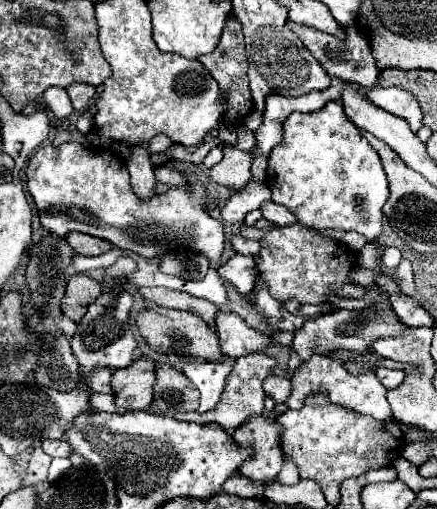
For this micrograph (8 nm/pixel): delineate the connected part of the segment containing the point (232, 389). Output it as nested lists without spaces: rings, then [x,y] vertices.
[[[254,353],[254,355],[244,355],[238,357],[234,363],[234,369],[230,373],[230,377],[226,379],[226,389],[222,391],[222,401],[218,401],[218,405],[212,411],[206,413],[176,413],[176,419],[184,419],[184,421],[196,421],[196,423],[218,423],[222,425],[222,429],[226,433],[234,433],[236,427],[240,427],[246,419],[260,415],[264,411],[264,389],[262,389],[262,381],[270,375],[272,367],[276,365],[276,361],[264,353]]]

